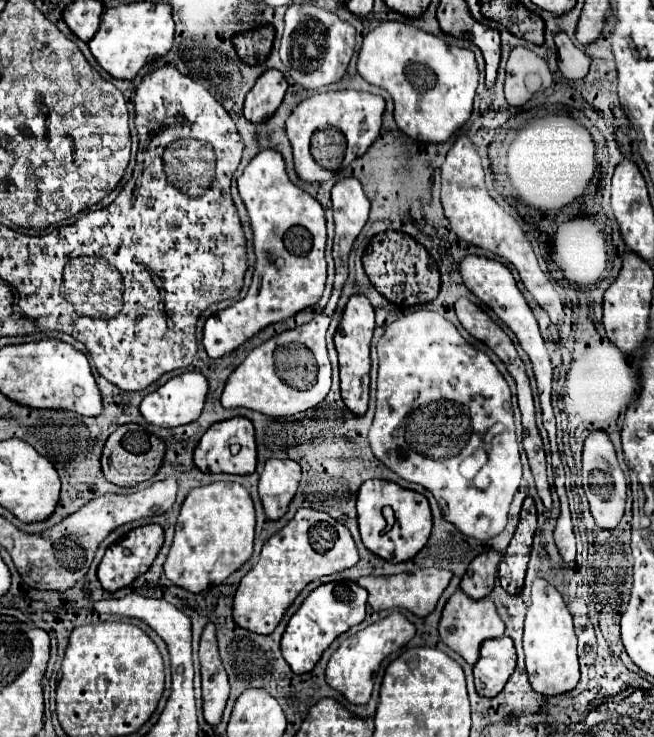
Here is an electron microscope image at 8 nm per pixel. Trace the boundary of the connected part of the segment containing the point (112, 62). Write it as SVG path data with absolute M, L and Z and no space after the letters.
M133 1L111 7L103 13L99 31L89 41L89 49L97 63L115 79L133 79L141 67L163 57L173 45L175 25L171 19L171 5Z

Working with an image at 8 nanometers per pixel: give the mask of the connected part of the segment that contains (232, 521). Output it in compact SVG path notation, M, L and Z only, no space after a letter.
M211 483L193 489L183 501L175 539L165 561L165 577L191 593L221 585L253 553L255 509L249 493L239 483Z

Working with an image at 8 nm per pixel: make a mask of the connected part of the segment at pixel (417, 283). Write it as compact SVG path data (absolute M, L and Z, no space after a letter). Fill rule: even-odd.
M403 231L377 233L363 255L363 267L375 289L399 307L429 303L439 293L439 269L427 249Z

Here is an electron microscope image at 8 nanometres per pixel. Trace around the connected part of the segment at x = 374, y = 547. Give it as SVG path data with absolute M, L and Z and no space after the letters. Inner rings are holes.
M371 479L361 485L357 495L357 521L359 521L359 531L365 547L373 555L389 563L403 563L413 559L413 555L425 547L431 535L431 509L425 495L381 479ZM385 505L393 507L395 511L395 525L391 531L385 531L385 519L381 515L381 509Z

